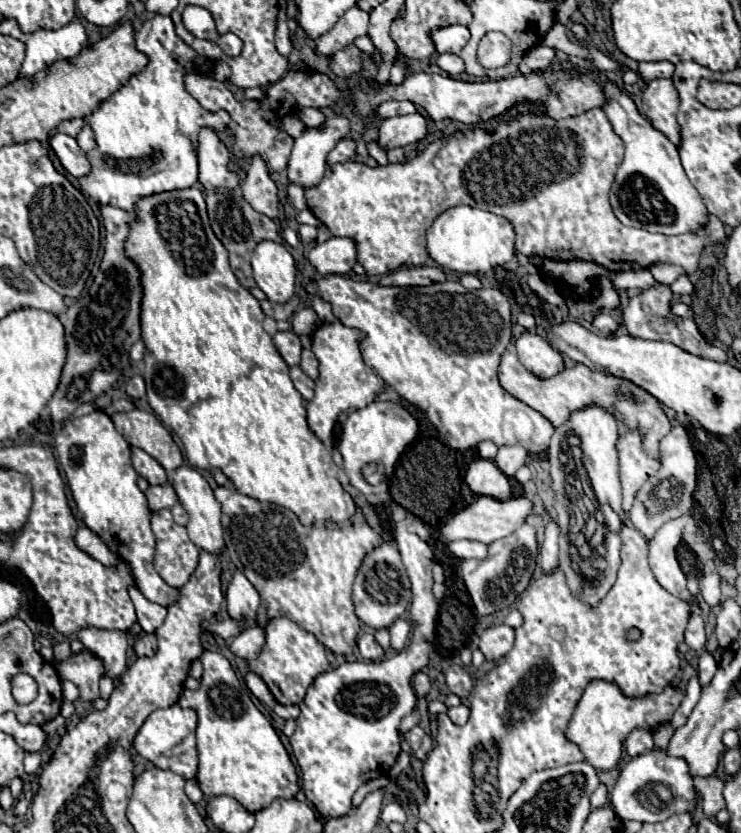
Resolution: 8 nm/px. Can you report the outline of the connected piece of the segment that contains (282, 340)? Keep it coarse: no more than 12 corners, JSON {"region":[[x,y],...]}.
{"region":[[293,331],[273,335],[289,367],[299,365],[299,335]]}

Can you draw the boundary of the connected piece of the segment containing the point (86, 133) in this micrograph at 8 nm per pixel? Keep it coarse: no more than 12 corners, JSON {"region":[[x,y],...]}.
{"region":[[89,125],[77,137],[79,147],[87,153],[95,149],[95,137]]}

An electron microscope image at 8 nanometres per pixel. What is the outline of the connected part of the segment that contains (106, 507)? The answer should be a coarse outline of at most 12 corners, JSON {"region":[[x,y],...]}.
{"region":[[103,411],[65,421],[59,463],[85,523],[163,607],[131,445]]}

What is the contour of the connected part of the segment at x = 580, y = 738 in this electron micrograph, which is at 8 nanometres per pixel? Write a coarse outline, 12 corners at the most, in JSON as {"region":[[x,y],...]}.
{"region":[[593,679],[567,739],[601,771],[613,769],[633,729],[669,723],[683,691],[625,697]]}

